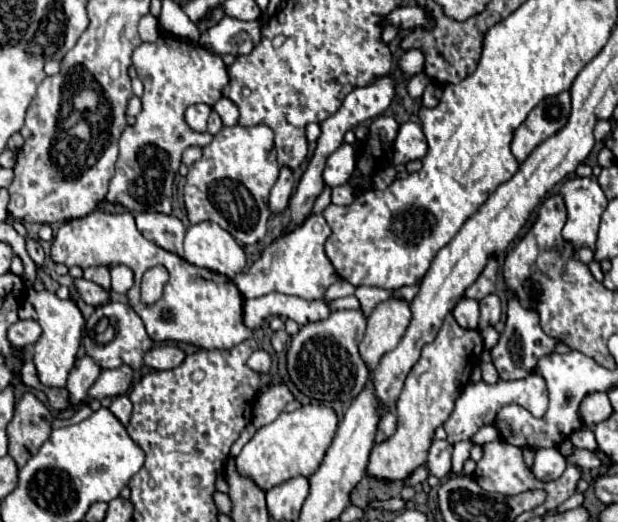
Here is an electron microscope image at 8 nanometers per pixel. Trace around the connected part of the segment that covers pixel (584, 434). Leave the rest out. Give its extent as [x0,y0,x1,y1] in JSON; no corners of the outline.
[569,426,598,451]

